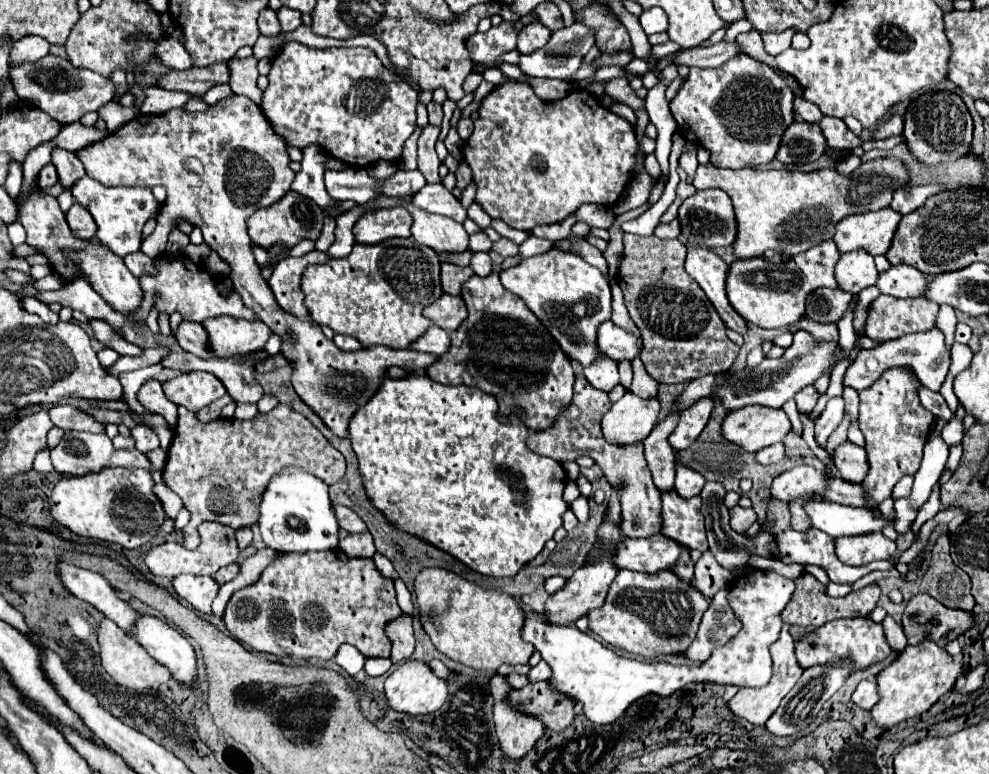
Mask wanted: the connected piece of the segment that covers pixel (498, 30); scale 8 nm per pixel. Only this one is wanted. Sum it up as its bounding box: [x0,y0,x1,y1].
[466,22,518,64]

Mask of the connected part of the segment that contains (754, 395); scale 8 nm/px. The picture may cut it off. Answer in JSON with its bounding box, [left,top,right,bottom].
[712,330,840,410]

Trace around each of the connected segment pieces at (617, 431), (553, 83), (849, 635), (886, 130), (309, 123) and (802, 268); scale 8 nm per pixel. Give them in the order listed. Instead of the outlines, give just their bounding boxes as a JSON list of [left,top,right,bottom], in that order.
[[602,392,660,444],[524,74,572,100],[796,618,890,670],[874,116,904,140],[262,42,418,168],[726,240,840,328]]

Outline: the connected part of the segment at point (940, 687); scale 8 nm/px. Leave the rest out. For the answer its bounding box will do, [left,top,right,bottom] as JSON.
[870,640,964,728]

